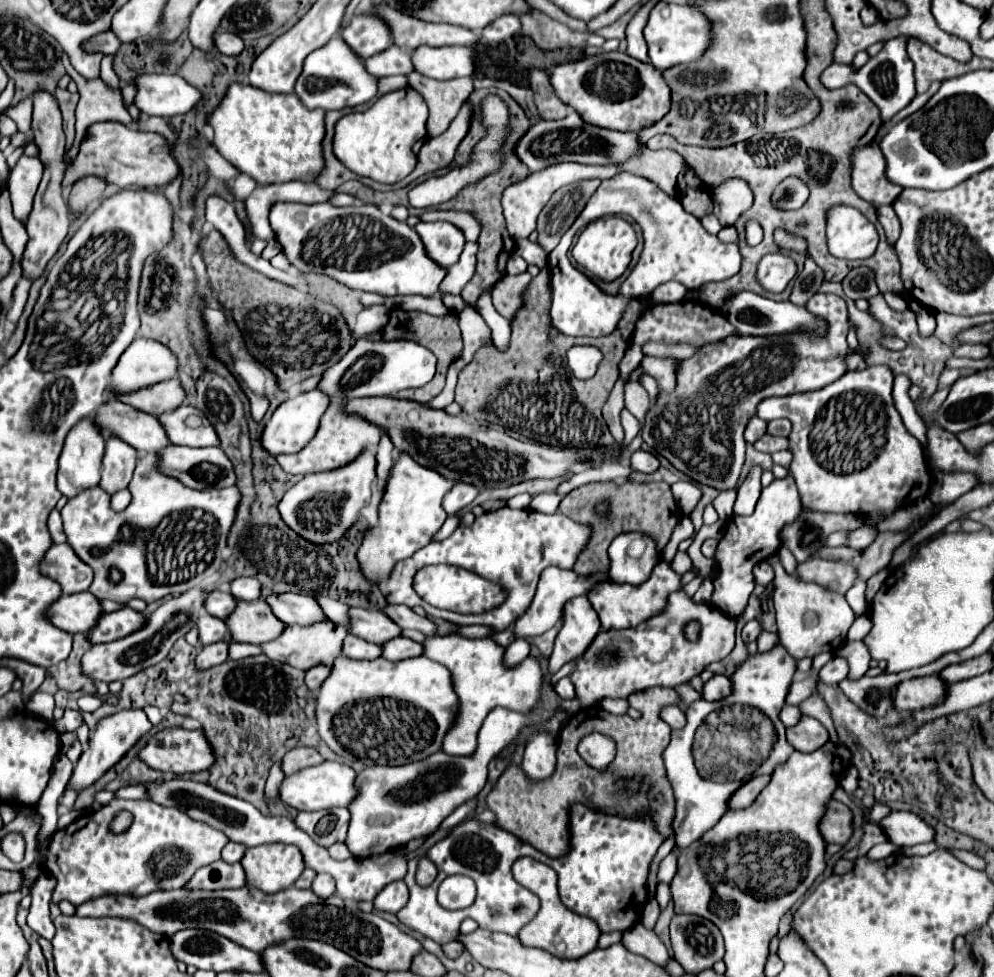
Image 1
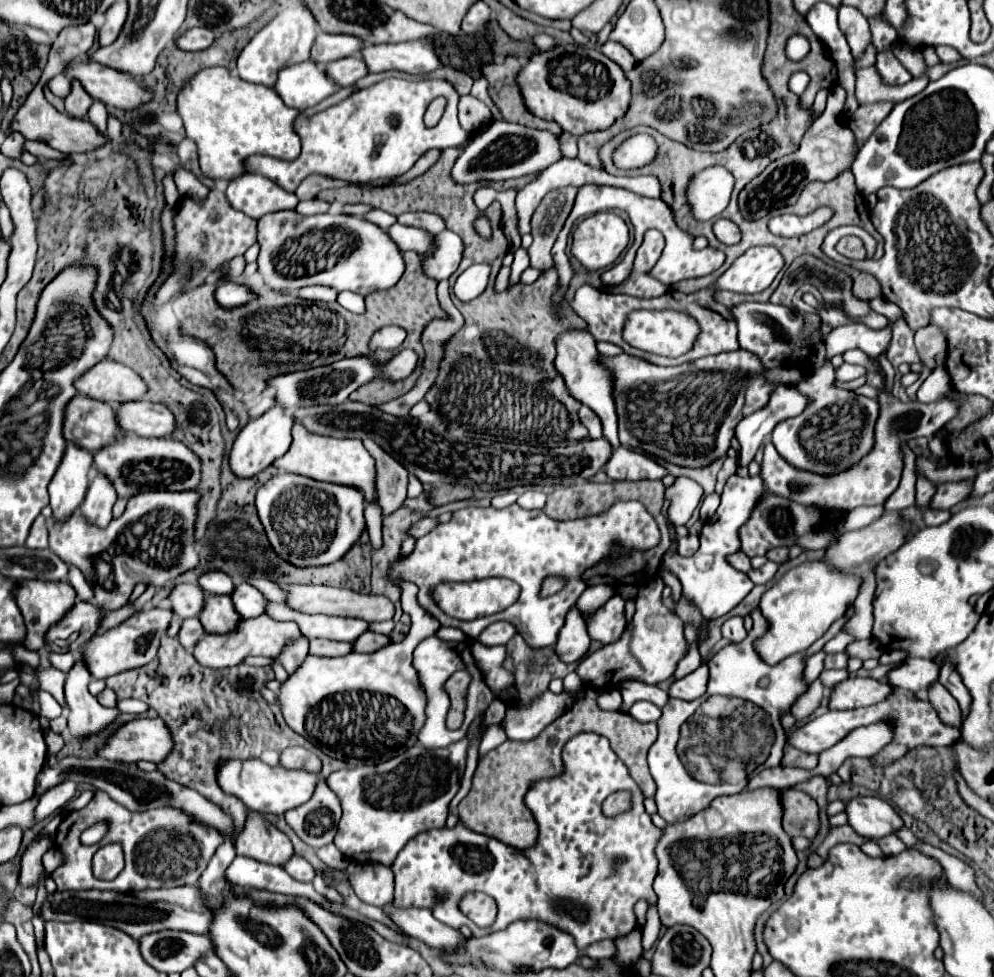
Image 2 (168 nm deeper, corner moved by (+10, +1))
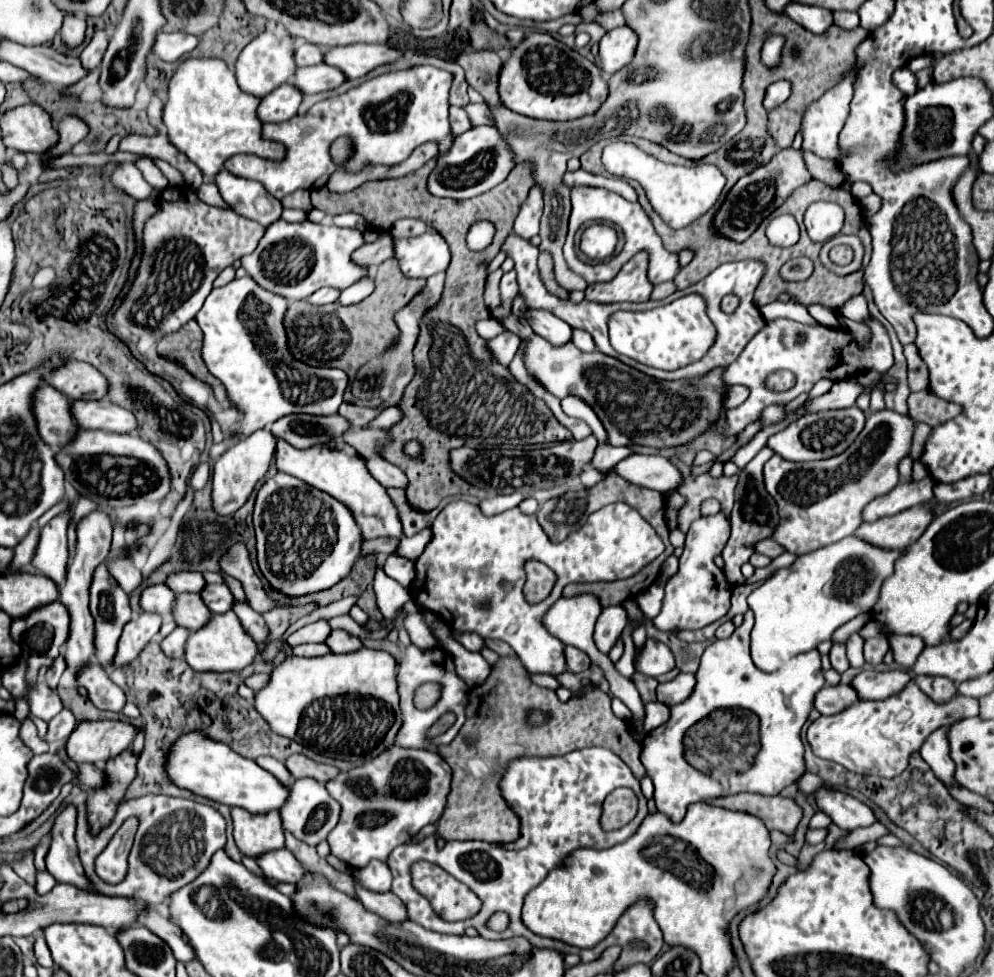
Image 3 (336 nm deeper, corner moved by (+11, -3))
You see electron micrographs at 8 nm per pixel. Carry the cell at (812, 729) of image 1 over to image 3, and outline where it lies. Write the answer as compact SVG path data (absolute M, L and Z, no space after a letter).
M908 684L908 688L886 700L862 700L860 704L846 708L846 712L820 716L808 728L808 742L818 758L838 762L850 772L894 778L906 770L910 754L918 752L936 728L960 718L976 716L978 708L978 700L968 696L956 696L948 704L936 704L920 692L916 684Z

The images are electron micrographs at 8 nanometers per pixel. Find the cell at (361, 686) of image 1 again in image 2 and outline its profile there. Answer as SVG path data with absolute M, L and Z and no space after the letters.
M401 582L399 586L401 586L401 608L413 618L411 630L403 642L387 644L385 648L379 648L373 654L351 652L349 656L339 656L339 658L307 656L301 668L297 668L297 672L289 674L289 678L281 682L281 688L277 692L281 714L293 732L311 740L311 744L317 746L323 754L337 760L345 760L353 766L365 762L367 764L385 762L395 754L403 752L405 748L417 744L417 732L425 722L425 692L419 686L419 676L411 664L411 658L413 658L413 648L421 640L433 636L435 630L439 628L439 622L417 604L415 584Z

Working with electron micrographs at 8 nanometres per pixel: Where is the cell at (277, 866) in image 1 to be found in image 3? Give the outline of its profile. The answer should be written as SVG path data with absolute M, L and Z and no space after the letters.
M232 808L234 840L244 856L256 858L284 848L284 828L278 812L256 816L244 808Z

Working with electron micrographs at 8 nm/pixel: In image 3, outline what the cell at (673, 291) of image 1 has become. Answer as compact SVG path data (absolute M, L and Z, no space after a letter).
M638 252L622 266L614 280L590 284L586 288L586 300L596 300L600 304L648 302L652 290L654 286L648 280L648 252Z

